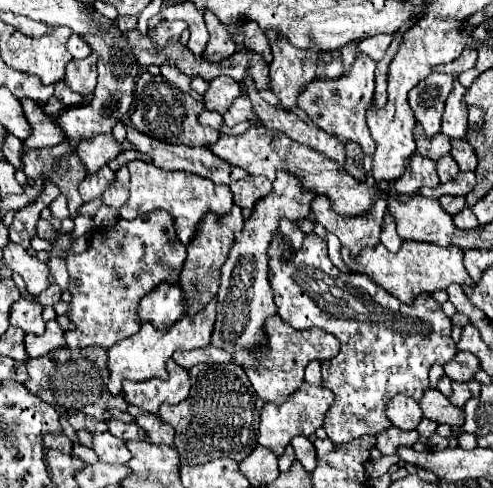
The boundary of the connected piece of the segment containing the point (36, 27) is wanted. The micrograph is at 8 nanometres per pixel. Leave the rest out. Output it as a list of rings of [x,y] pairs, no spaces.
[[[18,17],[18,29],[30,37],[42,37],[46,35],[46,31],[52,31],[52,27],[46,27],[46,23],[38,23],[26,17]]]

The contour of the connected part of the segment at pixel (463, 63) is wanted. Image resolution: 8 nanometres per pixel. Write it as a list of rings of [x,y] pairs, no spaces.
[[[466,47],[456,61],[452,61],[452,63],[448,63],[448,65],[436,67],[436,71],[450,73],[450,75],[460,75],[460,73],[472,69],[474,63],[476,63],[476,49],[474,49],[474,47]]]

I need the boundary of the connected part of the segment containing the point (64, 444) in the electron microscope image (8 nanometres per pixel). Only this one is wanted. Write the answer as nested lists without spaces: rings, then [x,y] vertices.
[[[50,433],[50,435],[46,435],[44,437],[44,447],[72,453],[72,441],[64,433]]]

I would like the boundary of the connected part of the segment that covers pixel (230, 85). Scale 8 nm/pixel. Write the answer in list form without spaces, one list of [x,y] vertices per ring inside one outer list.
[[[222,75],[222,77],[210,81],[208,91],[204,93],[204,105],[206,105],[206,109],[218,111],[220,115],[224,115],[230,109],[232,101],[240,95],[244,95],[244,89],[240,87],[240,83]]]

